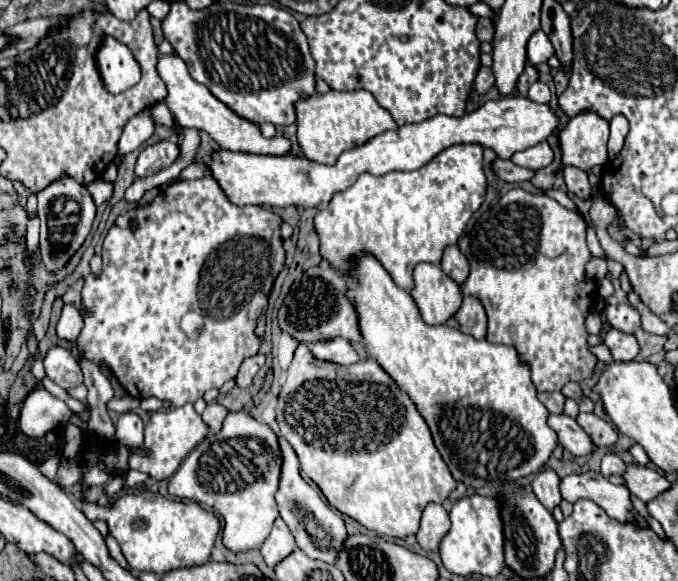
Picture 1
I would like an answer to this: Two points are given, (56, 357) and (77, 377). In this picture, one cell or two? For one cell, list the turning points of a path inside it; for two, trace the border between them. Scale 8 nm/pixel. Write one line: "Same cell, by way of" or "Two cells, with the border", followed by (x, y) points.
Same cell, by way of (76, 372)

